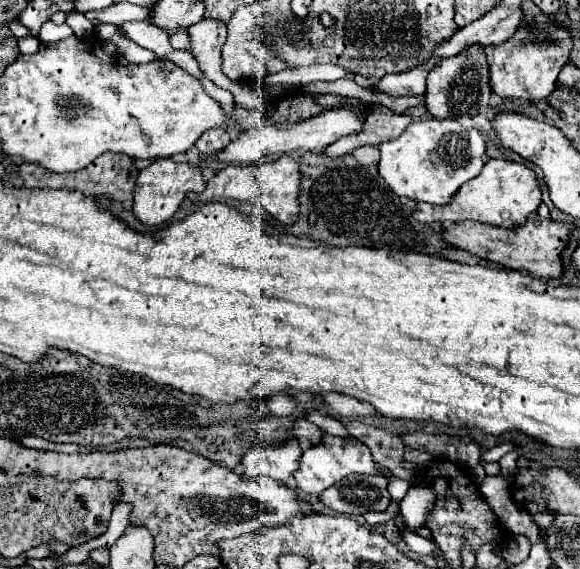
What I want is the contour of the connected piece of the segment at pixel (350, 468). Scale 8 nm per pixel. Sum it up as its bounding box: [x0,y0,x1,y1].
[295,436,381,494]

